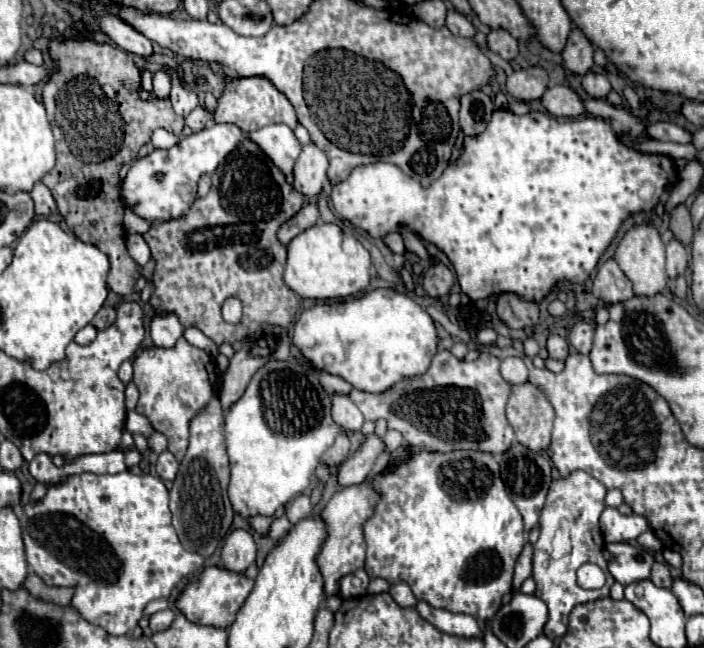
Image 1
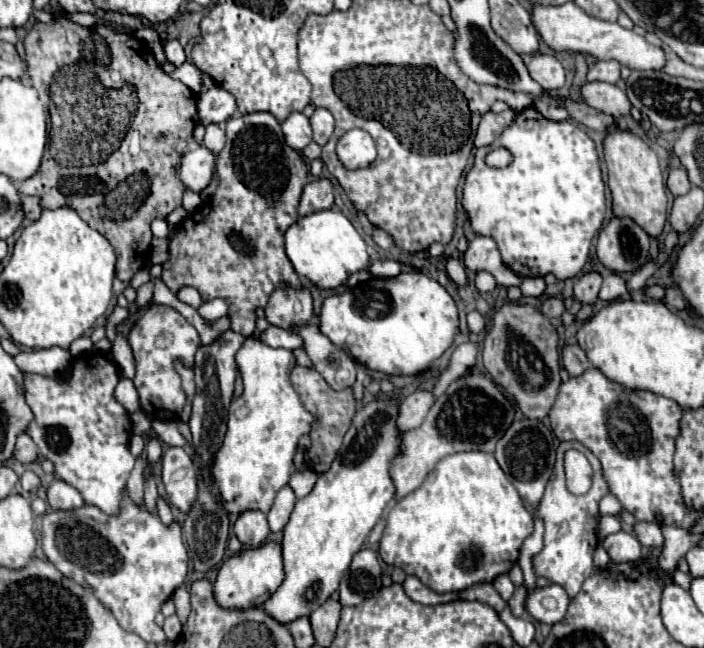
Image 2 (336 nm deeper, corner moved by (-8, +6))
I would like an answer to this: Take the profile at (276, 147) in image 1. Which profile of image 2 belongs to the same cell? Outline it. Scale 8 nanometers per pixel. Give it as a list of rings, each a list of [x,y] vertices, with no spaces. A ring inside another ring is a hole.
[[[294,112],[290,118],[286,118],[286,122],[282,122],[282,132],[286,144],[296,152],[300,152],[304,146],[312,142],[312,128],[302,112]]]

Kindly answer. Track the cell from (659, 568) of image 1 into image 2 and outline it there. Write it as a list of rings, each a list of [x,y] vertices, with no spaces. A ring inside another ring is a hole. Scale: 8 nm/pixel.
[[[638,522],[634,526],[636,536],[644,548],[662,548],[664,546],[664,536],[658,524],[648,524],[648,522]]]

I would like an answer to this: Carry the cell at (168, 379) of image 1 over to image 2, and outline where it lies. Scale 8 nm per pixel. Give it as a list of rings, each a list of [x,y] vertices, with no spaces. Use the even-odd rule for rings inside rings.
[[[150,306],[146,314],[132,326],[128,342],[136,360],[134,386],[138,388],[140,394],[142,412],[148,414],[150,418],[150,406],[152,406],[154,410],[164,412],[166,416],[178,418],[186,404],[186,392],[182,390],[180,374],[174,368],[174,360],[180,360],[186,366],[194,364],[192,360],[200,346],[196,328],[170,306]]]

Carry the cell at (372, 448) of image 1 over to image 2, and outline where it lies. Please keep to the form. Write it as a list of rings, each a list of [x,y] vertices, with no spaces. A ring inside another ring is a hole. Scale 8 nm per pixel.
[[[412,392],[406,398],[398,402],[398,418],[396,418],[396,430],[400,434],[406,434],[412,428],[418,428],[428,414],[428,408],[434,404],[432,392]]]

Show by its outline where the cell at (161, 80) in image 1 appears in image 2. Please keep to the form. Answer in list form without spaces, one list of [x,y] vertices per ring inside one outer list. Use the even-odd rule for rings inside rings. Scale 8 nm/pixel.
[[[170,40],[164,44],[164,52],[166,52],[166,58],[170,64],[174,64],[176,68],[182,66],[186,62],[186,54],[184,54],[184,48],[180,46],[178,40]]]

